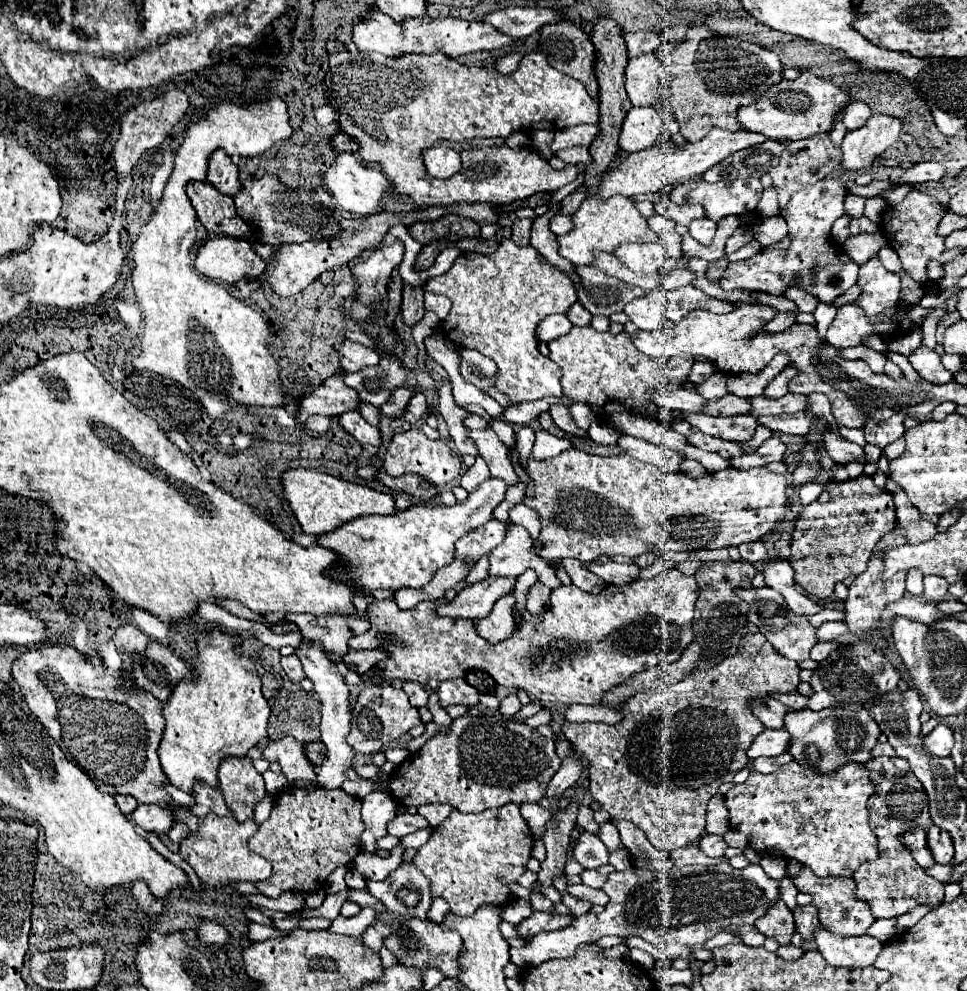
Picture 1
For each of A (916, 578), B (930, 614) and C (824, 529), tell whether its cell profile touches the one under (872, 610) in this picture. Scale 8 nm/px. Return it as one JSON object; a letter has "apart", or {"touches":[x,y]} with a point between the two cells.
{"A":{"touches":[904,583]},"B":{"touches":[895,601]},"C":{"touches":[866,566]}}

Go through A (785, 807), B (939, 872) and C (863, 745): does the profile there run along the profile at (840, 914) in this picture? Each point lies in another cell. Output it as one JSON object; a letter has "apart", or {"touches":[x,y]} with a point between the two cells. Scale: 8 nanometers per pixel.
{"A":{"touches":[826,876]},"B":"apart","C":"apart"}

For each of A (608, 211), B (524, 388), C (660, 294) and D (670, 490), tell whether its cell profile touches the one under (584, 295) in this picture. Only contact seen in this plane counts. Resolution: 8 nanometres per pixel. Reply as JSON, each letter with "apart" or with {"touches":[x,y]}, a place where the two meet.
{"A":{"touches":[583,264]},"B":{"touches":[575,291]},"C":{"touches":[632,300]},"D":"apart"}

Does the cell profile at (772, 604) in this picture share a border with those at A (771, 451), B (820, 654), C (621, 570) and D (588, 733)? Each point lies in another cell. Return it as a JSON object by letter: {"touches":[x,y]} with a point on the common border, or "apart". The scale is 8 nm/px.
{"A":"apart","B":{"touches":[812,648]},"C":"apart","D":{"touches":[775,648]}}

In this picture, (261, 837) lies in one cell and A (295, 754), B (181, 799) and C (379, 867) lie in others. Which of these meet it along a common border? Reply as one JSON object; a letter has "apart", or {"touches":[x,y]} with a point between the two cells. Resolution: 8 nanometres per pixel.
{"A":{"touches":[303,786]},"B":"apart","C":{"touches":[355,857]}}

